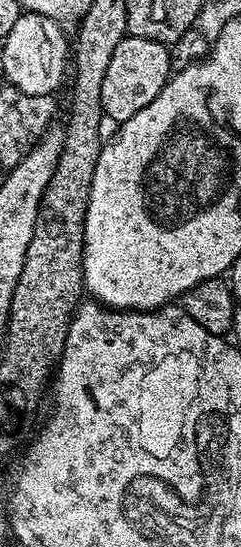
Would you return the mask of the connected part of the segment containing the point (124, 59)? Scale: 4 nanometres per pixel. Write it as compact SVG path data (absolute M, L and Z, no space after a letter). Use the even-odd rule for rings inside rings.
M126 34L115 45L102 83L102 112L106 120L114 119L120 125L135 117L139 109L151 105L171 78L170 48L164 43Z

